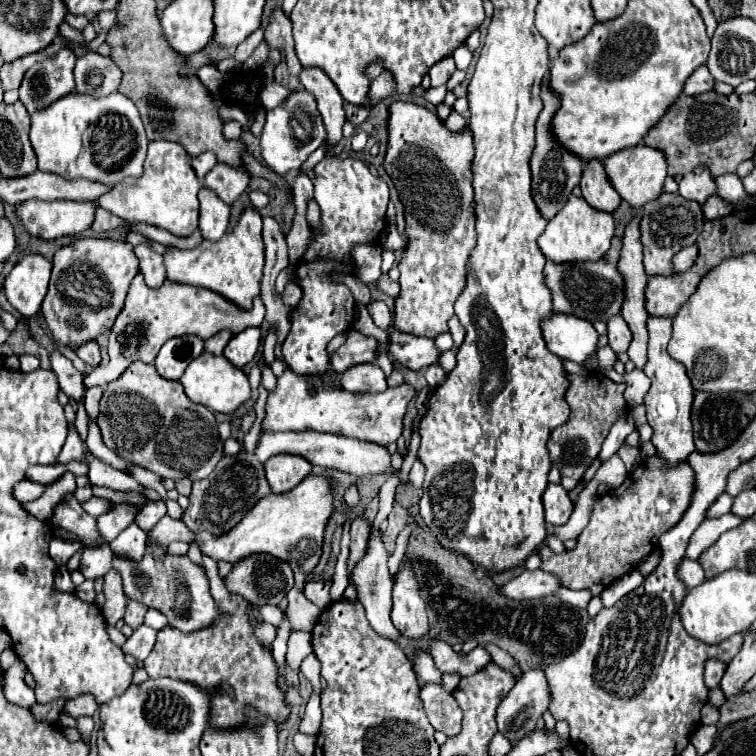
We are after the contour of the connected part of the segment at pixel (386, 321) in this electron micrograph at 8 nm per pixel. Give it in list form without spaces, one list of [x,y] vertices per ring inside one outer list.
[[[376,301],[376,303],[370,303],[368,305],[368,311],[370,311],[370,315],[372,315],[372,319],[374,319],[374,323],[380,327],[380,329],[386,329],[388,325],[390,325],[390,309],[388,309],[388,305],[384,303],[384,301]]]

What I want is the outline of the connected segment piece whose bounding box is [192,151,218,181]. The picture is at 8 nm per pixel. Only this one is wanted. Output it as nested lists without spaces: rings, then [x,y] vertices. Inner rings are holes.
[[[206,151],[206,153],[198,155],[198,157],[192,157],[192,167],[194,167],[194,171],[196,171],[196,175],[198,175],[200,181],[204,179],[204,175],[206,175],[216,163],[218,163],[218,161],[216,161],[216,155],[214,155],[212,151]]]

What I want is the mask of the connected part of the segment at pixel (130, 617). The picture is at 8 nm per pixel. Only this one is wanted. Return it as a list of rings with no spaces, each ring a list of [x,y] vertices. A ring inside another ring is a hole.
[[[130,601],[126,603],[126,613],[124,613],[124,621],[126,625],[130,625],[132,629],[140,627],[144,623],[144,615],[146,615],[148,607],[144,607],[142,603],[136,603],[136,601]]]

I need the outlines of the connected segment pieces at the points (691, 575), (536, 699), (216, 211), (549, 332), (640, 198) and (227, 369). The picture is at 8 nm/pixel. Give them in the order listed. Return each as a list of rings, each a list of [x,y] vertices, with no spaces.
[[[684,557],[680,561],[676,575],[688,589],[692,589],[692,587],[696,587],[696,585],[700,585],[704,581],[704,569],[700,567],[698,561],[692,561],[688,557]]]
[[[540,667],[524,671],[498,707],[498,731],[512,741],[526,737],[536,729],[540,717],[548,711],[550,701],[552,693],[544,671]]]
[[[200,189],[198,193],[200,201],[200,233],[208,241],[216,241],[226,233],[230,207],[226,203],[220,203],[216,195],[210,189]]]
[[[554,313],[548,321],[542,323],[544,341],[548,349],[568,361],[586,363],[598,349],[598,333],[594,325],[586,319],[566,313]]]
[[[636,145],[630,149],[616,151],[614,155],[606,157],[604,169],[616,191],[622,195],[624,201],[628,201],[632,207],[642,207],[644,203],[656,199],[664,189],[664,179],[668,177],[668,161],[664,159],[664,151],[648,145]]]
[[[208,353],[200,355],[200,359],[194,359],[186,367],[184,377],[180,379],[180,383],[184,385],[184,391],[186,391],[188,399],[192,399],[194,403],[202,403],[208,409],[220,411],[220,413],[232,413],[244,401],[250,399],[250,383],[248,383],[248,377],[242,373],[242,369],[234,367],[224,355],[220,355],[220,357],[212,357]]]

